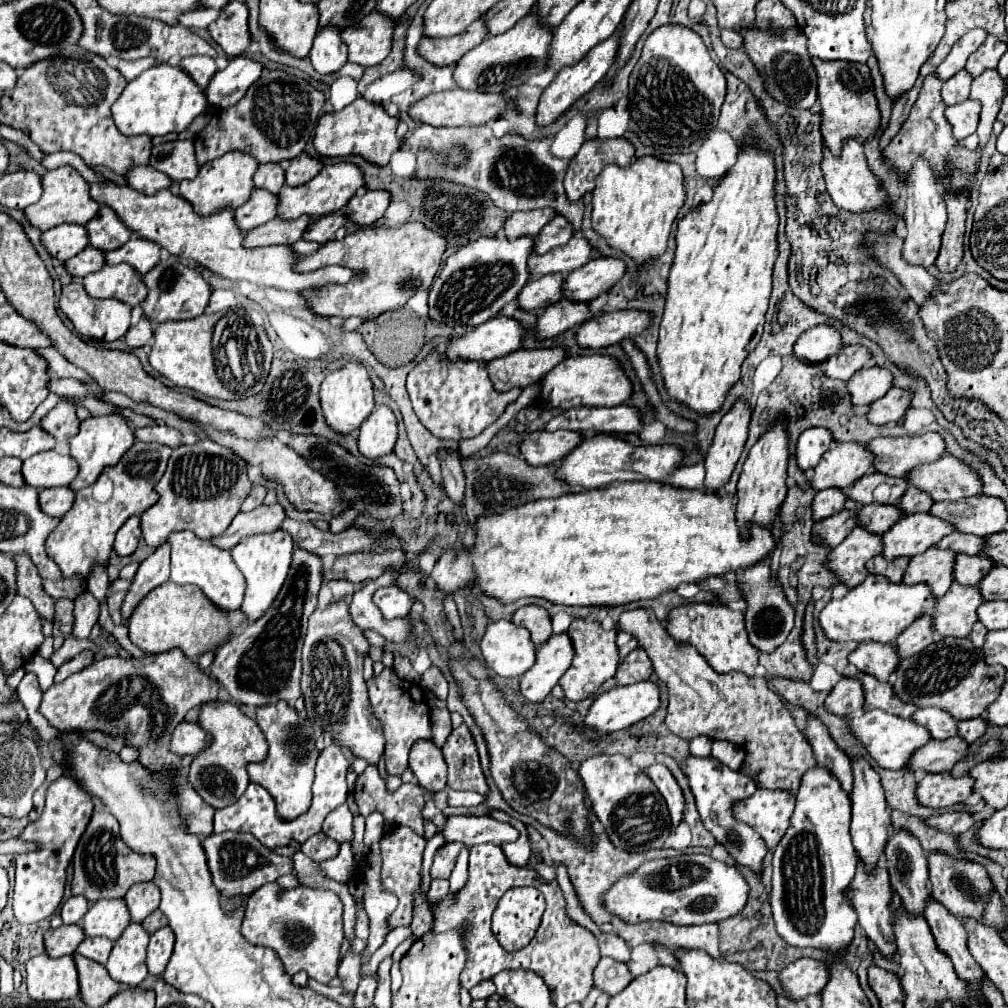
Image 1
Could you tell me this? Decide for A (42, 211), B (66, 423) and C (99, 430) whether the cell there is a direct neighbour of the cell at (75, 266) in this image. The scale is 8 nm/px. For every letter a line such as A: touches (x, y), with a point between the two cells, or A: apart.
A: apart
B: apart
C: apart

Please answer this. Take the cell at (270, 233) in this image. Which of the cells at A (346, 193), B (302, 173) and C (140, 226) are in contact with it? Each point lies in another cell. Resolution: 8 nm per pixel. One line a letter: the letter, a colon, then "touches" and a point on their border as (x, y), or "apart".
A: touches (294, 218)
B: apart
C: touches (262, 245)

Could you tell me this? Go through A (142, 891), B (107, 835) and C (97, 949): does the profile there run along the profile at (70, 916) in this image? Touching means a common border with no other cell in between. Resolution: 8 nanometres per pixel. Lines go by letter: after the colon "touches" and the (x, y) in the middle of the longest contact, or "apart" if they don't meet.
A: apart
B: touches (83, 897)
C: apart

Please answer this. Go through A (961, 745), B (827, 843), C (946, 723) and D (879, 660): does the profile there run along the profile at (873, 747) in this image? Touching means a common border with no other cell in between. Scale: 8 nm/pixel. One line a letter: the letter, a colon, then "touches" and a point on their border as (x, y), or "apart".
A: touches (915, 751)
B: apart
C: touches (924, 727)
D: apart

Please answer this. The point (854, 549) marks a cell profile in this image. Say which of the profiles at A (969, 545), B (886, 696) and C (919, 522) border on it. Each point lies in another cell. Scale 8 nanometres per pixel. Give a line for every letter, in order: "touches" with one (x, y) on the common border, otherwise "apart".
A: apart
B: apart
C: touches (883, 543)

